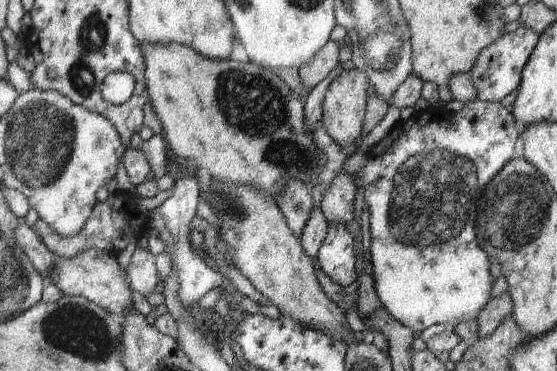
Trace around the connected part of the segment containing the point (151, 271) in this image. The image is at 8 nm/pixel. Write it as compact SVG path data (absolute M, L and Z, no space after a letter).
M137 246L126 268L129 284L143 296L153 293L157 282L161 280L156 269L155 257L149 249Z

